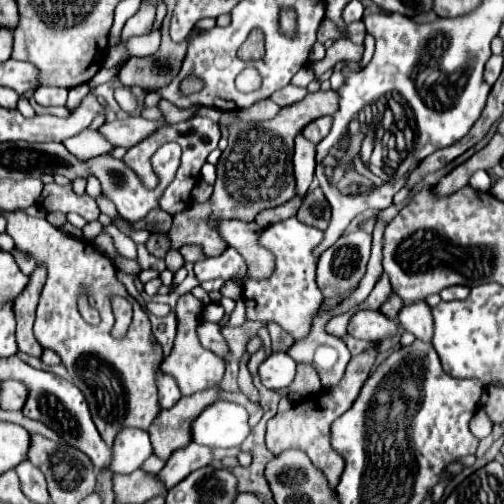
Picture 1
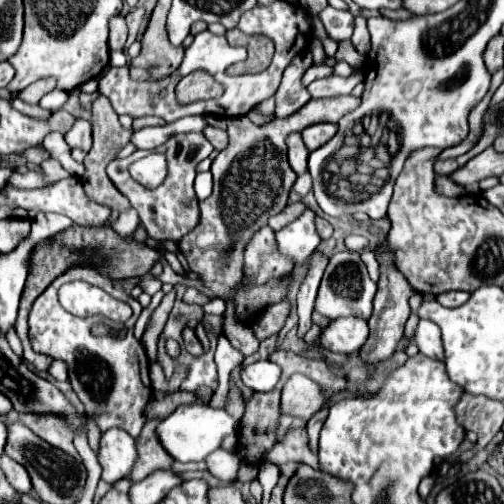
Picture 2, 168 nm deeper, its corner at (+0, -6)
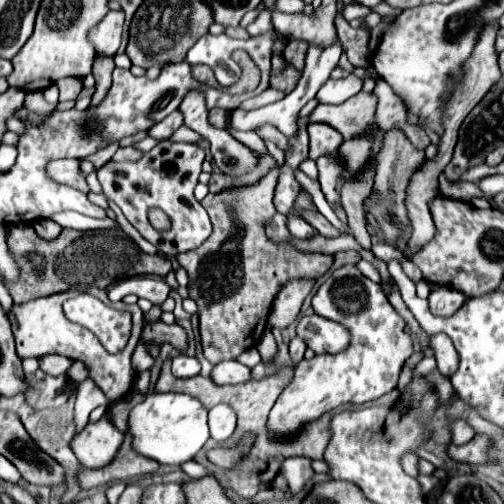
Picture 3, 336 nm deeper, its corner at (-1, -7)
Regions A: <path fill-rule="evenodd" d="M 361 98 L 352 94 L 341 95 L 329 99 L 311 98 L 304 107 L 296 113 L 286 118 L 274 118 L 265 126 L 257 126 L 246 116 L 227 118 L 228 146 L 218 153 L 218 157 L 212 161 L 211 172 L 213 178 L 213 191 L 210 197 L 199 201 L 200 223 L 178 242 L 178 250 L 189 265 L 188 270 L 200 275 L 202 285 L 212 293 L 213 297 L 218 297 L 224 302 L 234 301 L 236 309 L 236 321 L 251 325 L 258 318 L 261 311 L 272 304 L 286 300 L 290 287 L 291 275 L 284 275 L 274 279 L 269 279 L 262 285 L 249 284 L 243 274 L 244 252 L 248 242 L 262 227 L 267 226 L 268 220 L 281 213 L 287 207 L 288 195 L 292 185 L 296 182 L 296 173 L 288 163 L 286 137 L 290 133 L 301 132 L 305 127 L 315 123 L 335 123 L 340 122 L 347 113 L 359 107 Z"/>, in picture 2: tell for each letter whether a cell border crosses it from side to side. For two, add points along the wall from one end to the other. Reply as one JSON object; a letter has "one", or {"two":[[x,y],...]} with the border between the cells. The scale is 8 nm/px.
{"A":"one"}

